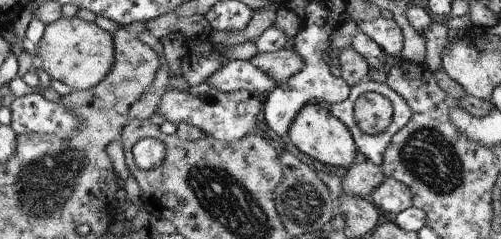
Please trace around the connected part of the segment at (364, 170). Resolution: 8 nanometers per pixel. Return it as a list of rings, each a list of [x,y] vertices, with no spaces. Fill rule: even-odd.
[[[360,157],[343,177],[342,191],[346,195],[369,198],[385,179],[380,165]]]

